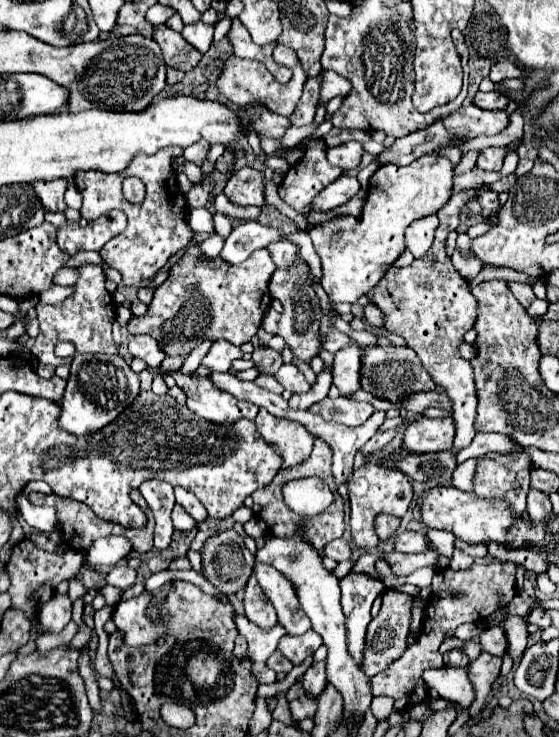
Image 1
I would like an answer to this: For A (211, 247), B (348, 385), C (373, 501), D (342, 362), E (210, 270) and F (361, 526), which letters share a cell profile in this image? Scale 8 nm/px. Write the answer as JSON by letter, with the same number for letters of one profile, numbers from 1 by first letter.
{"A":1,"B":2,"C":3,"D":2,"E":4,"F":3}

